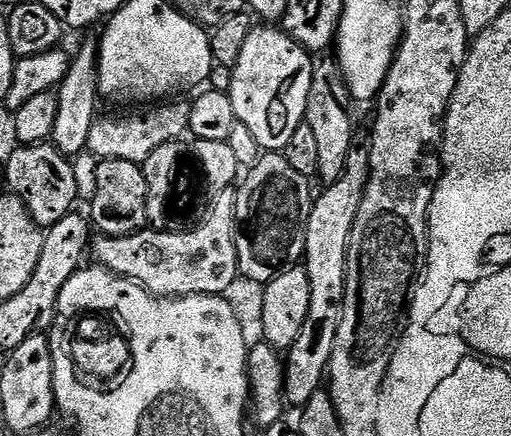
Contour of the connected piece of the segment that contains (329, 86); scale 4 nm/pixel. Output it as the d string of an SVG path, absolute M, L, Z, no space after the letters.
M329 61L329 63L317 62L312 68L310 97L306 97L304 122L310 125L310 130L314 132L314 138L316 144L318 144L318 179L324 185L338 181L338 177L342 177L342 169L346 169L346 157L350 153L354 138L352 115L348 112L348 103L350 104L350 96L344 86L344 74L340 71L340 64L335 61Z

